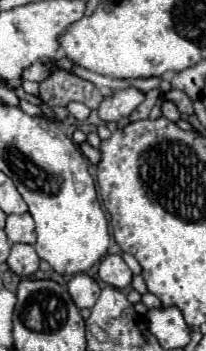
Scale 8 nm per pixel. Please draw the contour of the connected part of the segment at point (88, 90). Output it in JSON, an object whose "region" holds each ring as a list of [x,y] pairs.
{"region":[[[55,71],[49,79],[41,83],[41,99],[49,107],[67,105],[69,101],[81,101],[89,109],[97,109],[103,95],[93,83],[69,75],[67,71]]]}

